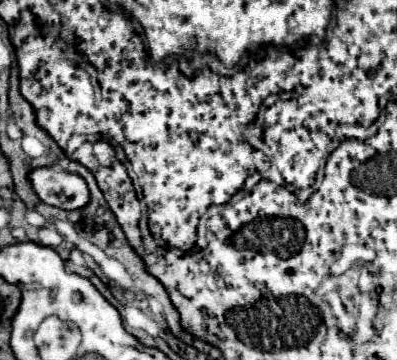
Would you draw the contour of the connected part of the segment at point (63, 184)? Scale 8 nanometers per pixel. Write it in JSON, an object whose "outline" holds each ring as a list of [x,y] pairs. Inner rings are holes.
{"outline":[[[35,167],[27,175],[33,191],[39,195],[39,199],[47,205],[55,205],[59,209],[79,209],[85,203],[89,203],[89,191],[83,177],[69,173],[69,171],[55,171],[53,167]]]}

